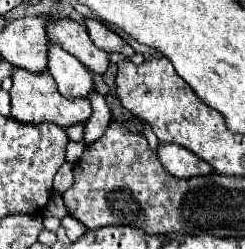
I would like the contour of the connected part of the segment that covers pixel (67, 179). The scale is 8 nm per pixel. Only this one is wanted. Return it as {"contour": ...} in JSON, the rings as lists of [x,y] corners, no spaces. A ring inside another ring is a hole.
{"contour":[[[63,163],[59,167],[59,173],[53,179],[53,189],[57,193],[65,193],[71,185],[73,185],[73,165],[71,163]]]}

